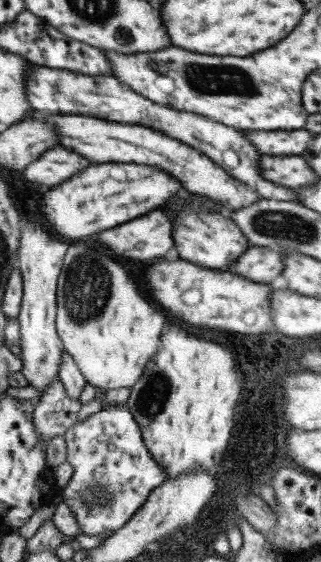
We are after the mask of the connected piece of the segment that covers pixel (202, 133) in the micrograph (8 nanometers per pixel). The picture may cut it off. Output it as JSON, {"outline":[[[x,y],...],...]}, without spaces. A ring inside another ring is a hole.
{"outline":[[[34,67],[30,79],[28,79],[27,96],[34,110],[50,112],[52,114],[72,114],[88,117],[104,117],[108,121],[120,121],[120,123],[136,123],[136,125],[148,126],[150,129],[159,130],[169,137],[182,141],[194,149],[207,154],[218,166],[222,166],[232,177],[243,181],[254,193],[260,193],[260,197],[266,200],[296,201],[300,199],[299,191],[292,188],[284,188],[274,181],[268,181],[260,171],[260,157],[263,157],[250,142],[248,135],[242,130],[232,126],[223,125],[211,118],[190,111],[176,111],[171,106],[162,105],[152,101],[143,94],[138,95],[136,90],[124,83],[120,78],[112,75],[90,76],[76,73],[66,69],[48,69],[48,67]]]}

